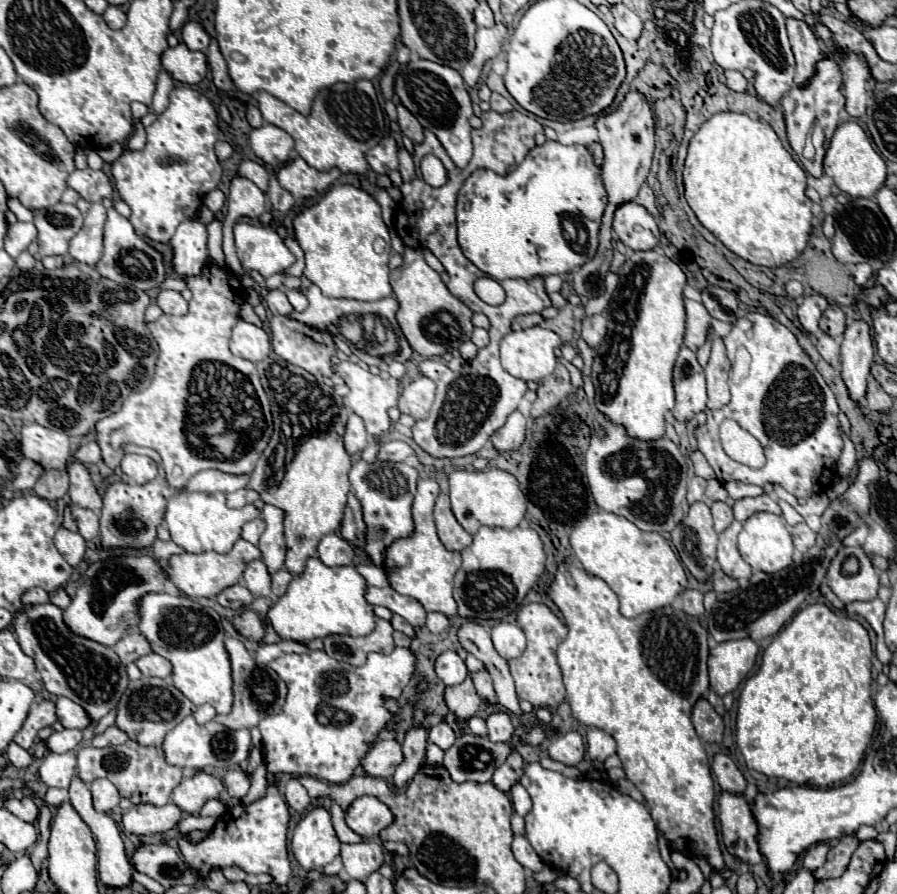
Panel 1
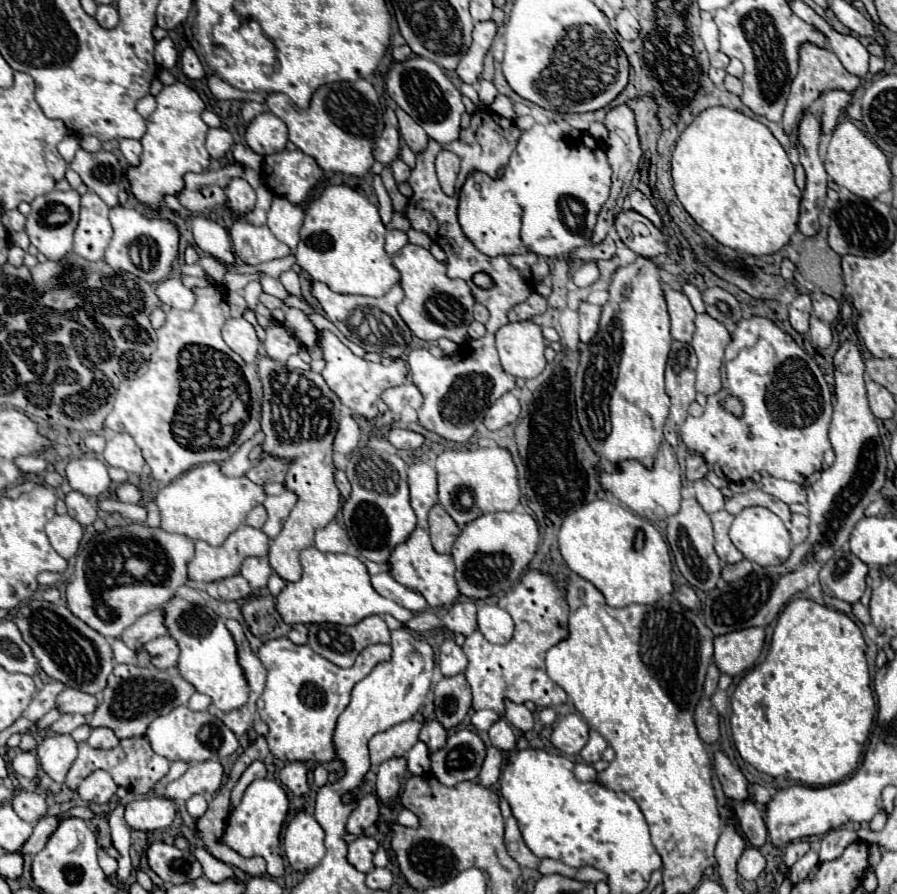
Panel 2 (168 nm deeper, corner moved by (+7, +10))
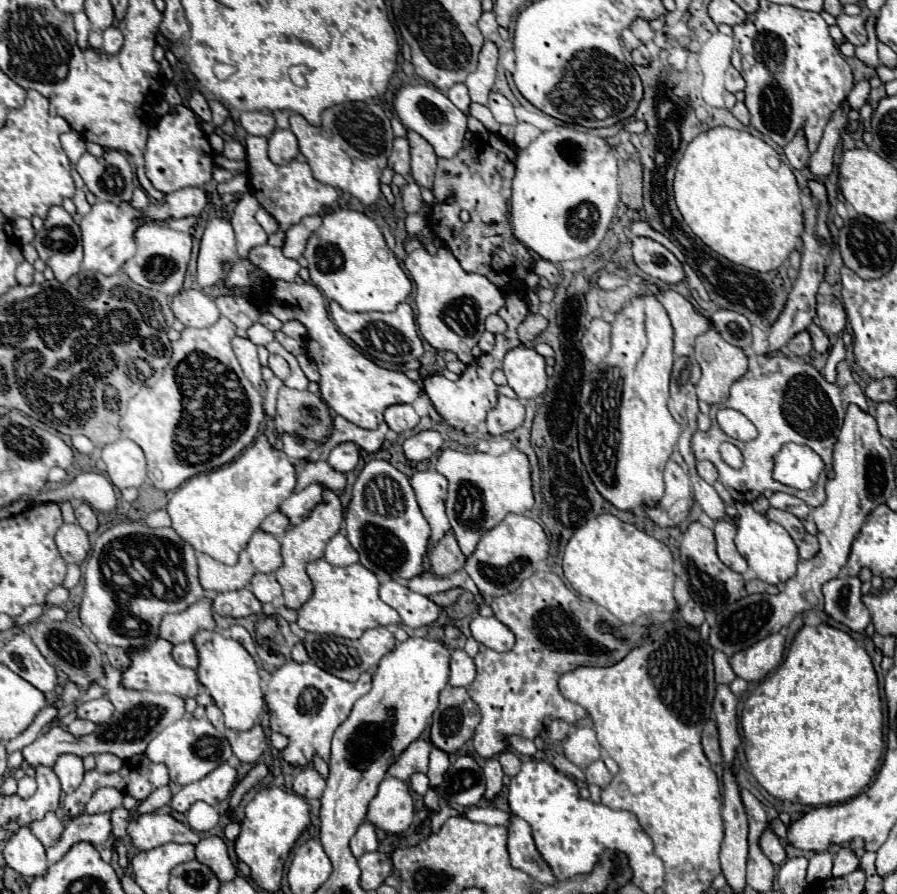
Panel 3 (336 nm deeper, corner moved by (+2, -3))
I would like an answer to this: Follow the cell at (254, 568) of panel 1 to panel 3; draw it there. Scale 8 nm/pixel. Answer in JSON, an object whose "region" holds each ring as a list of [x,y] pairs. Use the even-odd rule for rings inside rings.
{"region":[[[256,574],[250,582],[250,590],[260,602],[272,602],[282,594],[282,588],[274,574]]]}

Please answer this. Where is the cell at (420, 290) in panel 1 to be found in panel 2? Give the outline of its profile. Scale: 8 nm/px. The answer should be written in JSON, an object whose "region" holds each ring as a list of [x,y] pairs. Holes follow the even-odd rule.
{"region":[[[407,243],[399,253],[391,255],[391,261],[401,275],[399,283],[405,291],[405,299],[399,303],[397,311],[411,333],[421,341],[447,337],[461,345],[467,339],[467,327],[473,321],[475,305],[467,283],[463,283],[463,279],[449,279],[445,275],[445,263],[439,263],[427,249],[413,243]]]}

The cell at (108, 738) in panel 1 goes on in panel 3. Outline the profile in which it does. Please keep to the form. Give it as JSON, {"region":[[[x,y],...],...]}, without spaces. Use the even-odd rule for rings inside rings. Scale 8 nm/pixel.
{"region":[[[100,754],[96,756],[96,770],[102,772],[102,774],[108,774],[108,772],[118,772],[122,768],[122,760],[118,756],[112,756],[112,754]]]}

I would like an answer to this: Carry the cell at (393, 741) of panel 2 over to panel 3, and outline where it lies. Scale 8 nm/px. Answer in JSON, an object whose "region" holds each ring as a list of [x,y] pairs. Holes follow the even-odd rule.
{"region":[[[414,740],[400,756],[400,760],[396,760],[396,764],[392,764],[392,768],[388,770],[390,776],[400,778],[404,782],[410,780],[410,776],[414,772],[424,772],[428,770],[428,754],[432,750],[432,744],[428,740]]]}

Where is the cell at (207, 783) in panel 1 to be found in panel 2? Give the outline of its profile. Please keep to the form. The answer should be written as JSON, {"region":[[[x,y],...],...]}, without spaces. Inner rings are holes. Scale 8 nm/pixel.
{"region":[[[219,761],[191,763],[185,775],[165,787],[165,797],[173,801],[187,801],[191,795],[213,795],[223,783],[223,767]]]}

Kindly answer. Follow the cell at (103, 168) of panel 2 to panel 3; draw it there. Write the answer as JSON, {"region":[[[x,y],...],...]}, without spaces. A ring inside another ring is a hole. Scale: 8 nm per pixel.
{"region":[[[104,150],[102,156],[84,154],[76,164],[86,188],[98,198],[120,204],[132,198],[134,172],[130,162],[118,150]]]}

